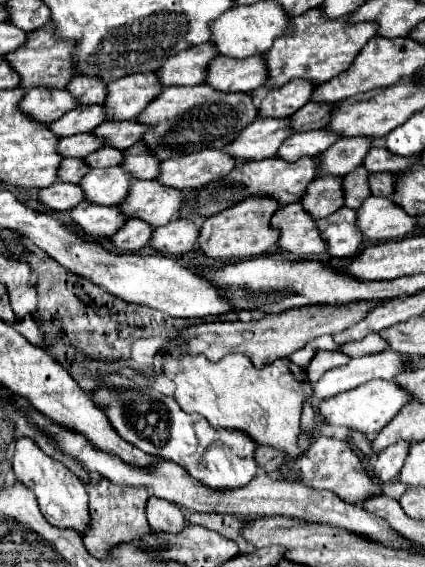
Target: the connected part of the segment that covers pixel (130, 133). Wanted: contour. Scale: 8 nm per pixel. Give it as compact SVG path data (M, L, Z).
M103 121L99 129L93 131L93 135L103 137L107 141L105 147L119 147L119 151L125 151L125 147L131 147L133 143L137 143L143 133L145 133L145 127L141 127L141 123L137 121L125 121L125 123Z

